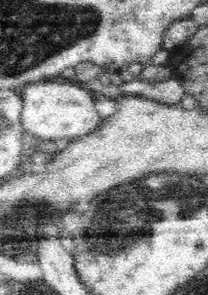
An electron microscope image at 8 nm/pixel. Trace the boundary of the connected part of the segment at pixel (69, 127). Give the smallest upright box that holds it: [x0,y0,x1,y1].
[19,81,103,142]

